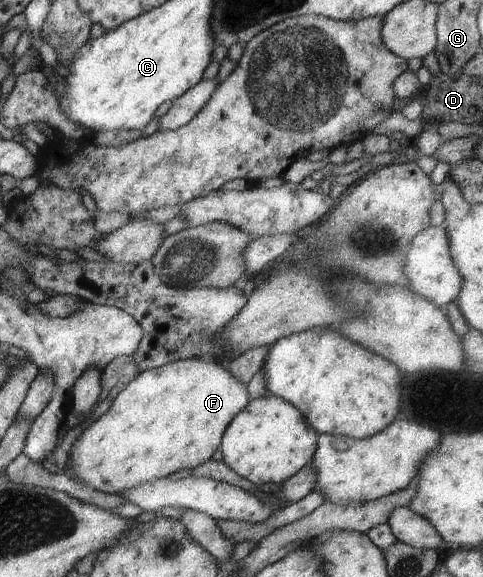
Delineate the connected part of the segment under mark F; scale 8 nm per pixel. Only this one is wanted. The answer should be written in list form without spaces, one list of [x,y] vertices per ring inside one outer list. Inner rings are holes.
[[[197,358],[197,359],[180,359],[177,361],[169,362],[164,366],[157,367],[156,369],[146,369],[140,371],[139,374],[131,381],[128,382],[110,402],[108,409],[99,415],[89,426],[81,432],[81,435],[74,440],[68,450],[68,460],[70,461],[70,469],[64,474],[73,480],[79,481],[105,494],[120,494],[125,490],[139,486],[141,483],[147,481],[151,482],[155,479],[167,477],[168,474],[173,474],[181,468],[187,470],[195,468],[202,462],[209,461],[213,452],[217,450],[220,445],[220,440],[225,430],[225,427],[231,422],[231,419],[240,410],[245,408],[245,405],[250,401],[247,396],[246,385],[241,384],[234,376],[231,376],[225,370],[223,363],[211,358]]]

